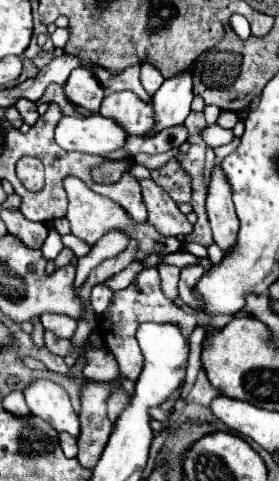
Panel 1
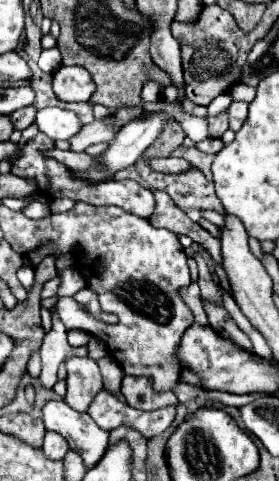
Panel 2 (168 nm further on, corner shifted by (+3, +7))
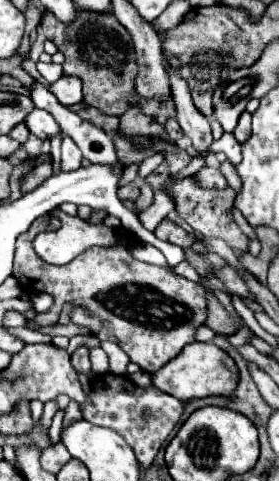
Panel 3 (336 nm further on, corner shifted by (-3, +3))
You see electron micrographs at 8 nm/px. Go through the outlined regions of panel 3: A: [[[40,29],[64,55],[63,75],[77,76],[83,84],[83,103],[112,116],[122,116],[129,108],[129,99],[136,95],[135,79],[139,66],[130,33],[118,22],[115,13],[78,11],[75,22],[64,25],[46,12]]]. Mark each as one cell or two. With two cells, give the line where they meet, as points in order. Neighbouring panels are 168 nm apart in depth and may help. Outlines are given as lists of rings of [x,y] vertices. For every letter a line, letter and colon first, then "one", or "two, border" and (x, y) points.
A: one

